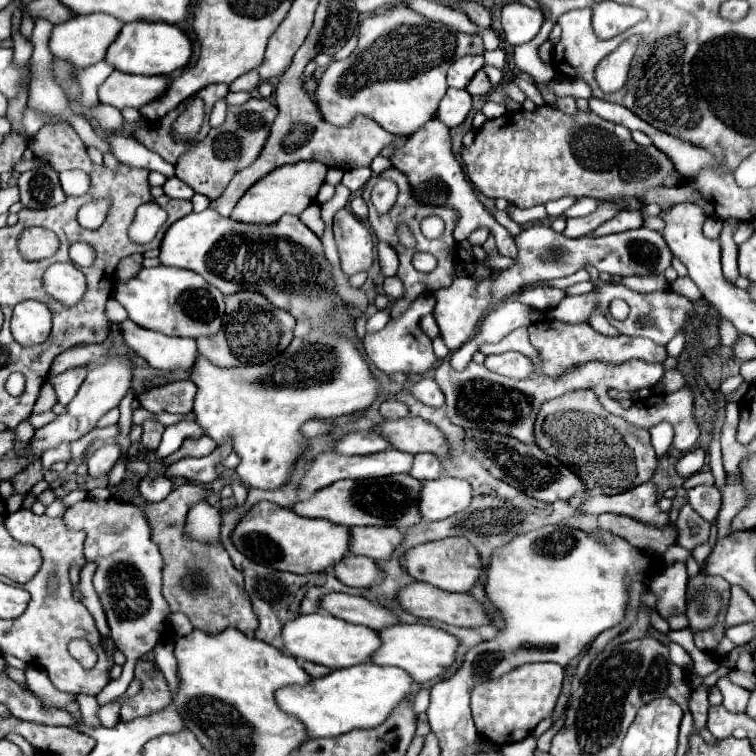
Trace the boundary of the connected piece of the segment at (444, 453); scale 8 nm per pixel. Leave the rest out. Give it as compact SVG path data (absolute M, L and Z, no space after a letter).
M422 418L386 420L384 424L378 426L376 432L386 436L396 450L402 450L408 454L430 452L438 456L440 462L444 462L450 454L450 444L444 432L432 422L426 422Z

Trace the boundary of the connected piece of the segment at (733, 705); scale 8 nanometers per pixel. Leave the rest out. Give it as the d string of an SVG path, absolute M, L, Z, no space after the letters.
M728 676L720 678L716 686L720 688L720 692L722 692L722 696L724 696L724 708L726 708L728 712L740 714L740 712L746 710L746 704L748 704L748 698L750 698L750 692L748 692L748 690L744 690L744 688L740 688L740 686L736 686L736 684L732 684L732 682L728 680Z

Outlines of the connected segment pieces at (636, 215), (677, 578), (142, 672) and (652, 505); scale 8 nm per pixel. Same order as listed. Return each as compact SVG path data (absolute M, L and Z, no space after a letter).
M622 210L614 218L604 222L602 226L598 226L594 232L590 232L588 236L604 236L604 234L612 234L612 232L632 230L638 226L642 226L642 214L638 210Z
M672 564L660 574L656 574L650 582L650 590L656 596L656 612L668 620L674 614L686 612L686 586L688 574L686 564Z
M140 660L136 664L134 674L138 680L142 680L142 690L134 698L128 698L122 704L122 712L120 712L122 720L134 720L140 716L150 716L152 712L166 708L172 700L166 678L162 676L160 668L154 662Z
M652 482L640 484L616 496L586 496L584 500L580 500L580 510L586 514L616 512L654 526L668 524L668 514L658 508L658 494Z

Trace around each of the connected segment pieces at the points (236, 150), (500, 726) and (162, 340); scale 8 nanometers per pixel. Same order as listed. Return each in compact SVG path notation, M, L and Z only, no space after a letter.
M250 98L242 106L230 106L226 122L218 128L212 128L208 136L192 146L176 164L176 176L184 180L194 192L216 200L226 190L228 182L236 172L250 166L256 156L260 156L260 148L264 148L264 140L268 138L270 126L278 114L278 108L264 98Z
M536 662L536 664L522 664L512 672L500 676L500 680L488 680L484 684L476 684L472 688L472 718L476 724L478 734L496 744L512 744L530 736L536 724L544 718L550 718L556 706L556 700L562 690L564 668L552 662Z
M132 320L120 324L124 340L130 350L142 356L152 368L158 370L190 370L196 362L198 348L194 338L172 338L154 330L140 328Z

